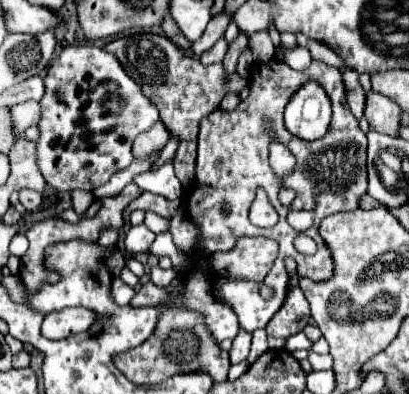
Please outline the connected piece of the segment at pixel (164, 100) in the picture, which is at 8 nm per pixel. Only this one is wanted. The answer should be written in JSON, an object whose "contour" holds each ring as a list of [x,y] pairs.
{"contour":[[[157,34],[117,38],[109,42],[103,50],[117,56],[125,72],[141,86],[143,94],[157,106],[161,122],[165,124],[169,134],[179,140],[179,148],[173,160],[175,176],[181,180],[181,184],[193,184],[199,120],[211,110],[215,110],[227,94],[241,92],[247,86],[247,80],[241,78],[237,72],[227,74],[223,64],[203,66],[195,56],[185,54],[169,38]]]}

